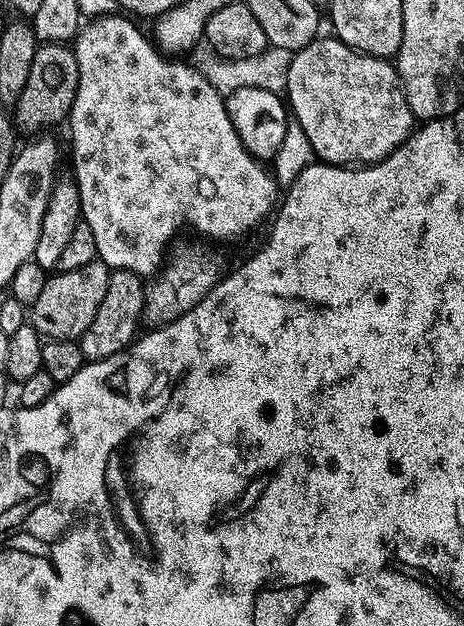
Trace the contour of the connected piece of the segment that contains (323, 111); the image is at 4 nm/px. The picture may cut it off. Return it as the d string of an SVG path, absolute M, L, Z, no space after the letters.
M319 36L295 53L284 90L286 94L290 93L288 106L293 117L303 128L315 155L326 164L381 162L410 137L416 122L406 103L397 69L387 59L359 54L334 36Z

